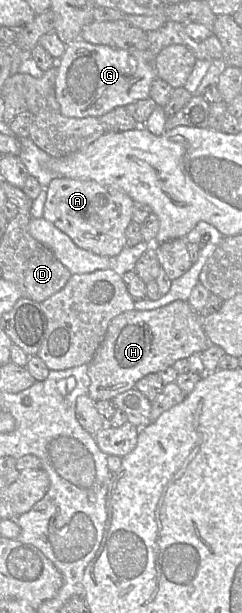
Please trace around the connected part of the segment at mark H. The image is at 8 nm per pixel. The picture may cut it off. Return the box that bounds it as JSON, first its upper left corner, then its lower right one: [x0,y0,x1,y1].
[88,300,209,402]

